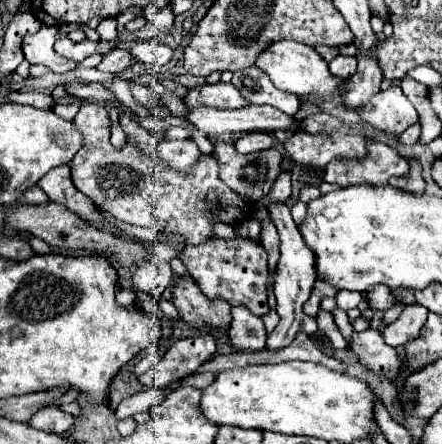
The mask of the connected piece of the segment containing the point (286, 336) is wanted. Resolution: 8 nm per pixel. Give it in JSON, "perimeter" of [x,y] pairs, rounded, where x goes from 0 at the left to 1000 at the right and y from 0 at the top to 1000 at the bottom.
{"perimeter":[[[613,457],[604,462],[604,475],[631,520],[631,538],[636,538],[636,579],[627,592],[627,615],[622,615],[622,673],[627,673],[627,709],[631,709],[631,732],[618,741],[618,750],[604,764],[604,786],[636,786],[649,782],[676,745],[690,745],[699,755],[708,755],[717,745],[717,727],[708,714],[686,705],[686,682],[699,673],[708,637],[713,637],[713,574],[708,565],[686,547],[686,538],[676,534],[672,507],[658,489],[658,475],[645,457]]]}

